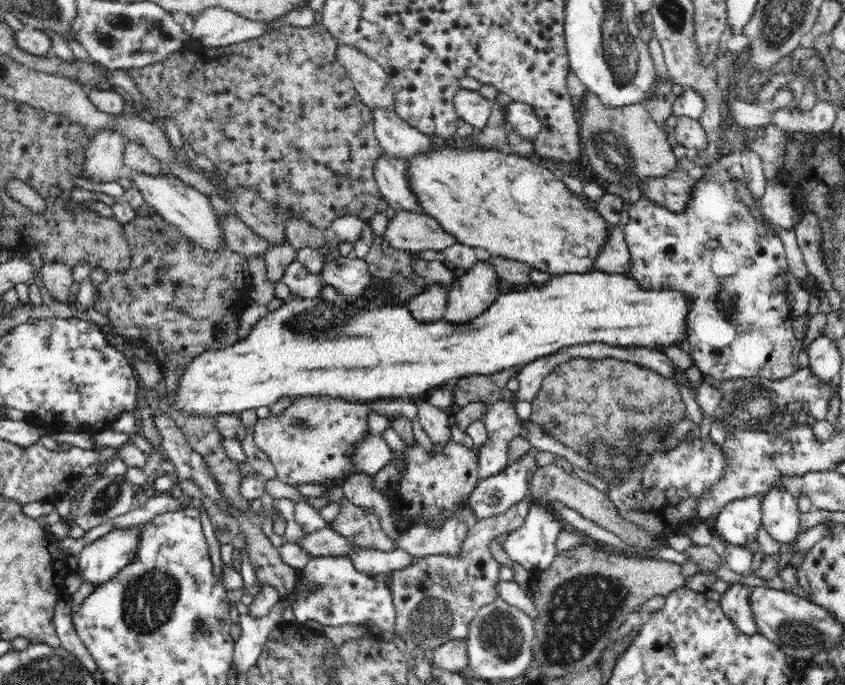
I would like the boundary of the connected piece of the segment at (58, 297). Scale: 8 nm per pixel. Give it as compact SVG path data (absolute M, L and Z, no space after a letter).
M62 263L44 264L38 274L42 284L56 302L70 304L68 294L70 294L70 286L75 282L71 266Z

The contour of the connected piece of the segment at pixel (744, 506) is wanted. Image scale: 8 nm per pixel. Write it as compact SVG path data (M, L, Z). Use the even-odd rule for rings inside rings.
M761 497L729 502L715 518L715 534L726 544L745 546L757 540L761 520Z

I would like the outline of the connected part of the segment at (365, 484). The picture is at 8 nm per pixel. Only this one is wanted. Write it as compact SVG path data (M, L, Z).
M356 474L347 478L342 486L343 494L356 506L371 508L378 515L380 527L398 544L401 528L391 517L388 499L377 492L372 483L372 476Z

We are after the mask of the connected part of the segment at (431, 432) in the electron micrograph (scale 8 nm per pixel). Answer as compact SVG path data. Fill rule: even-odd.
M424 401L415 406L415 413L418 415L423 430L434 444L443 445L451 440L450 420L444 410Z

